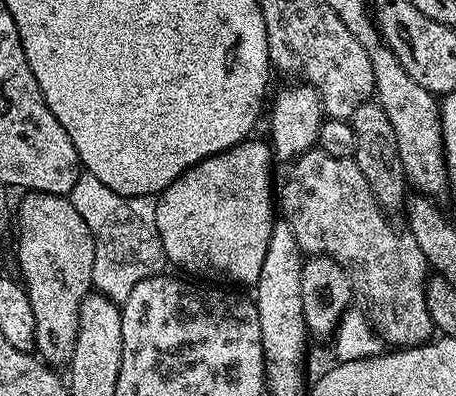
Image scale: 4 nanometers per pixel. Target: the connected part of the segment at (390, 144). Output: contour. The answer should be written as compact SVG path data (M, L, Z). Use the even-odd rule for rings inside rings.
M365 102L361 105L361 109L357 109L357 113L351 115L349 122L353 133L357 133L357 149L354 161L357 169L361 169L361 174L365 176L365 181L369 181L369 189L373 193L373 197L384 211L388 213L402 212L407 202L409 184L407 174L403 172L401 157L397 153L397 137L393 137L393 125L389 125L389 117L385 117L385 109L381 109L378 102Z

